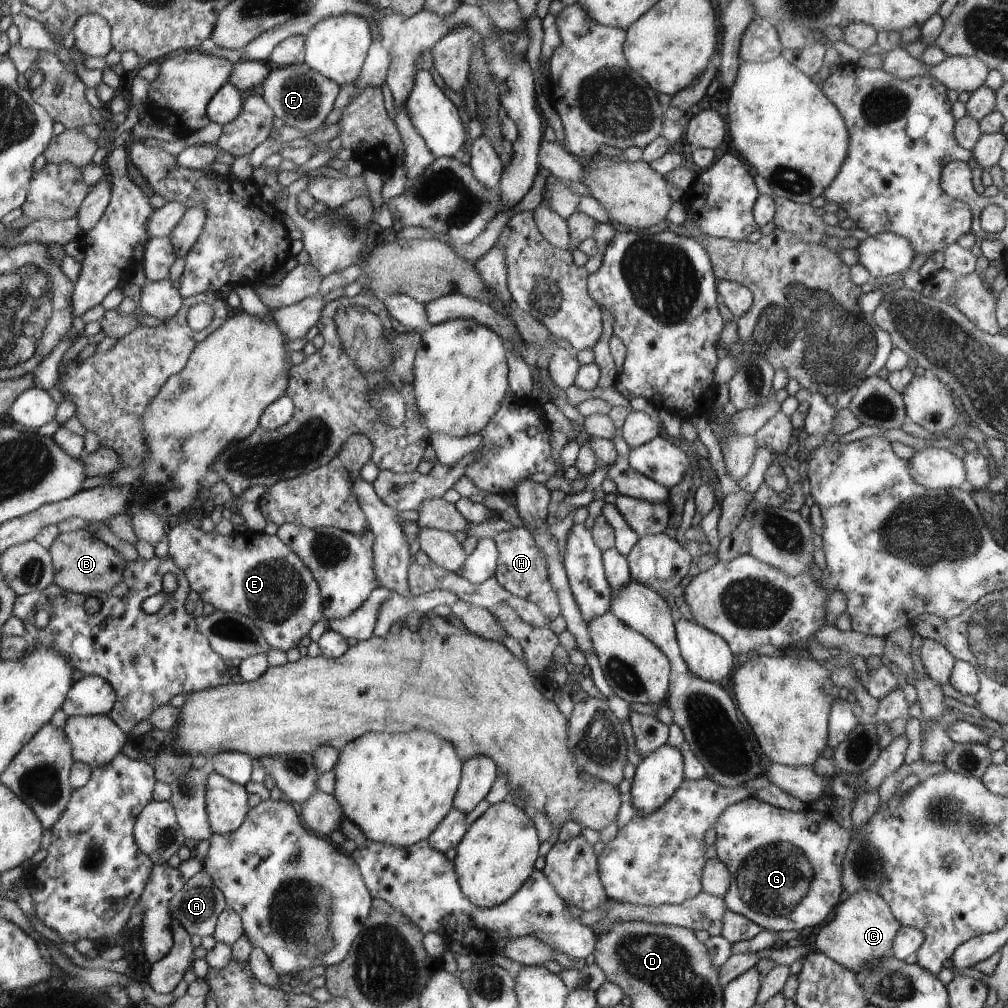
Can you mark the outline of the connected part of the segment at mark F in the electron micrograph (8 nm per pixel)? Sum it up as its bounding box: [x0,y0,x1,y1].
[262,61,340,134]

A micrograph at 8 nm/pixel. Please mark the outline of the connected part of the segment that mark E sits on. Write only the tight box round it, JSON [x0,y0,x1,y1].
[168,522,323,651]

